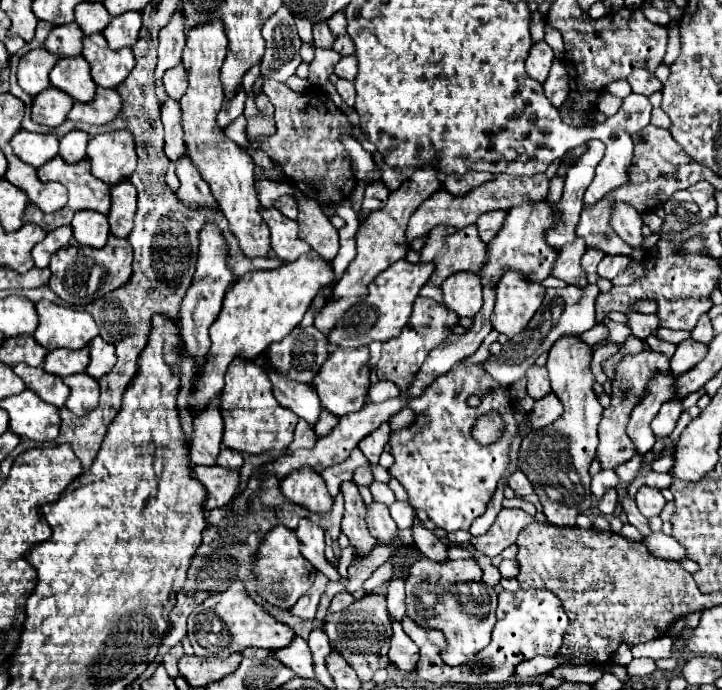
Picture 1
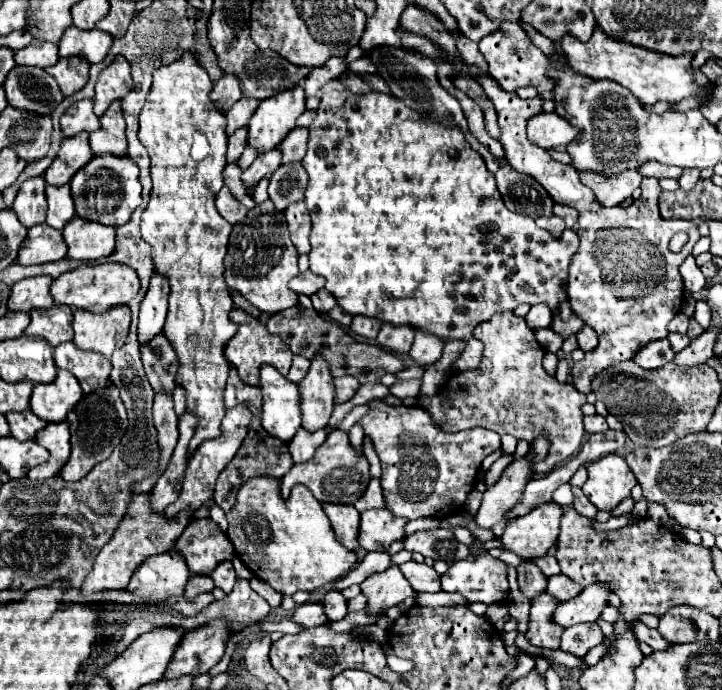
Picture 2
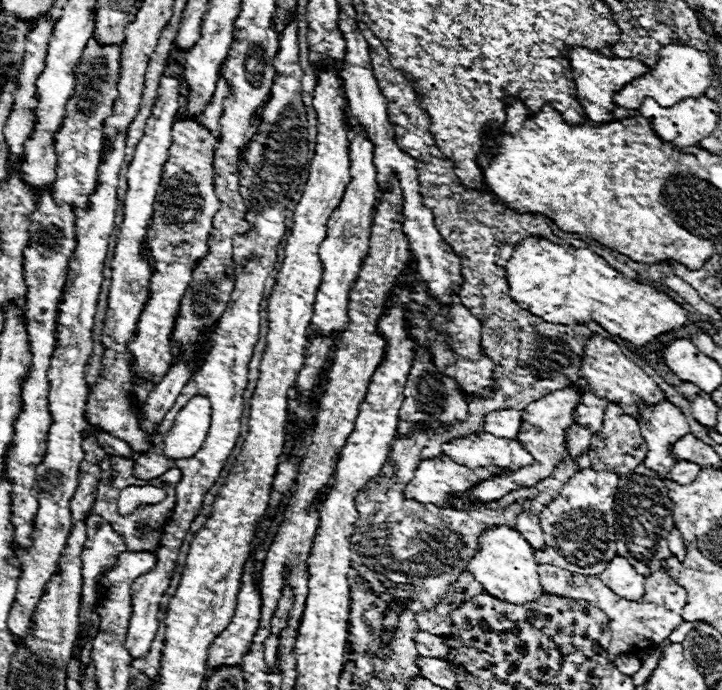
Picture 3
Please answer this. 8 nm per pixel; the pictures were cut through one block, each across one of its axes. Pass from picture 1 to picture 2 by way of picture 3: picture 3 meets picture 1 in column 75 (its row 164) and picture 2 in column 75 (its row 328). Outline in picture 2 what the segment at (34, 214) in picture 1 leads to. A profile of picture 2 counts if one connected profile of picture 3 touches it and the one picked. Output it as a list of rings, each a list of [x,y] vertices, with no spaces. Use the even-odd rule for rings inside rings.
[[[88,134],[64,138],[58,150],[58,156],[50,164],[50,168],[44,172],[44,180],[52,186],[62,186],[70,182],[70,178],[86,166],[86,162],[92,158],[92,150],[88,148]]]

